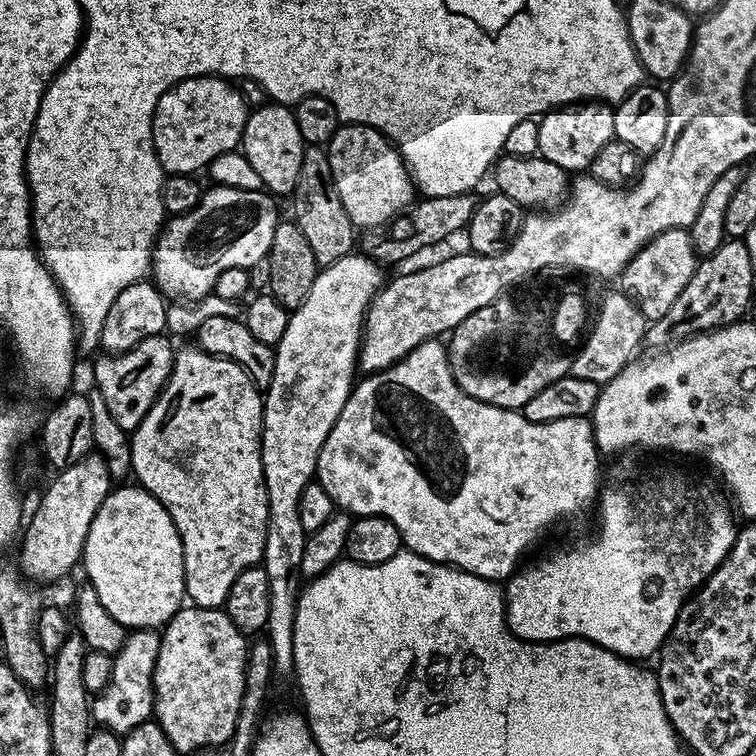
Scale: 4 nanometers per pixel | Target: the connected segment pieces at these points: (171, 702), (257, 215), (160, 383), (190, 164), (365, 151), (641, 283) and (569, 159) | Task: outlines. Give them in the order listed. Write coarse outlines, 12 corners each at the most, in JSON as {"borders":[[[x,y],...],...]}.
{"borders":[[[218,608],[160,632],[154,719],[178,754],[227,745],[248,644]],[[221,184],[152,245],[165,297],[204,299],[267,256],[267,191]],[[151,336],[92,368],[114,422],[137,428],[170,378],[174,347]],[[192,76],[156,104],[168,174],[196,174],[244,139],[239,87]],[[345,123],[326,151],[357,229],[379,228],[413,203],[395,143]],[[689,229],[646,242],[618,277],[657,320],[694,274]],[[577,102],[538,120],[538,155],[569,174],[614,138],[614,111]]]}

